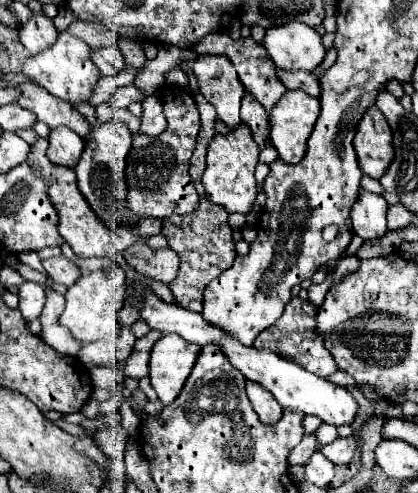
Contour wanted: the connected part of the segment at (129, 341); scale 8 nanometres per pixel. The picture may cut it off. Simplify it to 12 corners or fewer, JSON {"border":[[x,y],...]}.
{"border":[[130,326],[120,328],[114,360],[126,360],[136,336]]}

